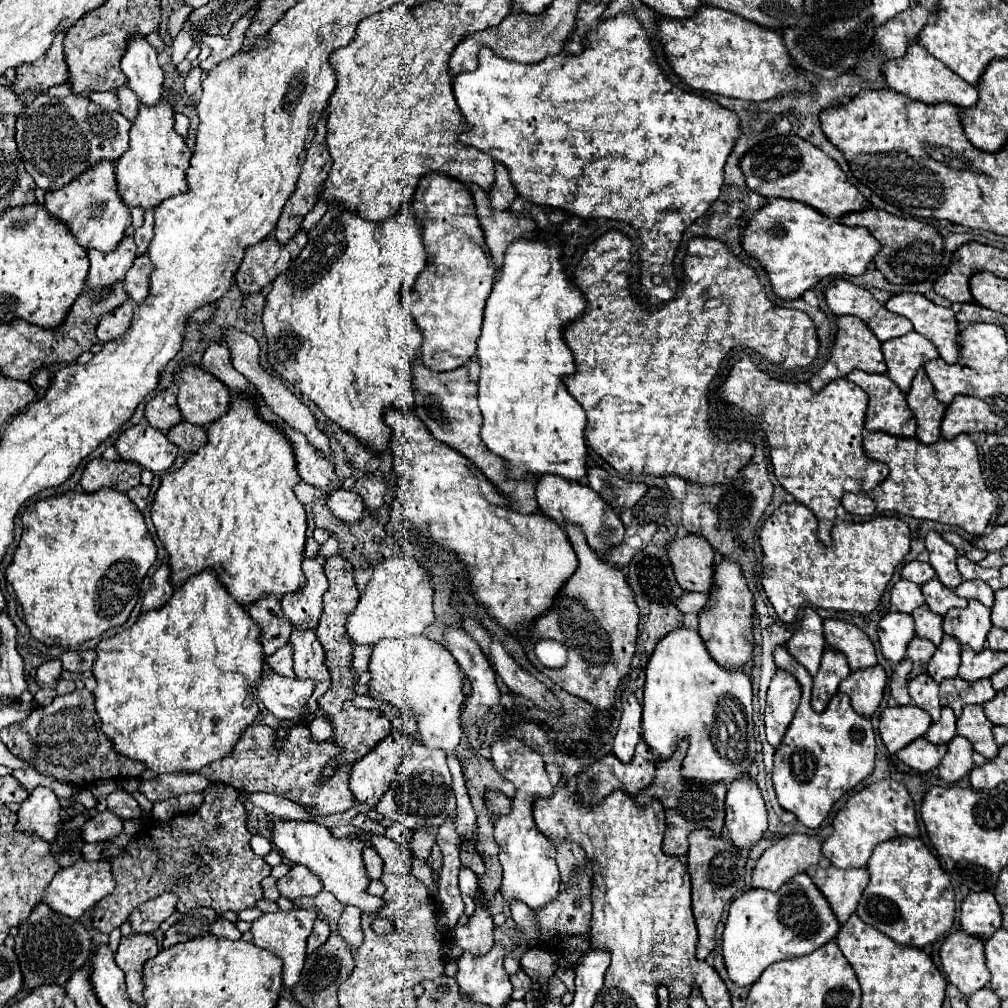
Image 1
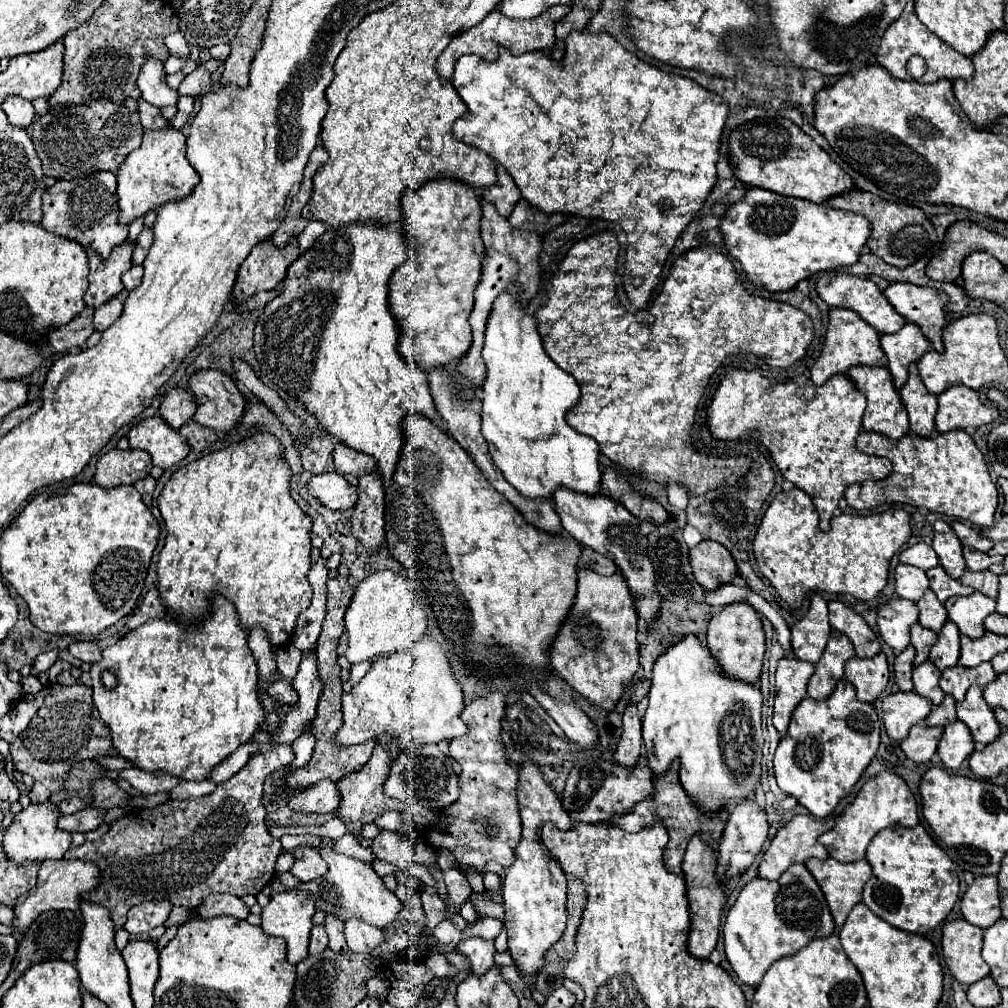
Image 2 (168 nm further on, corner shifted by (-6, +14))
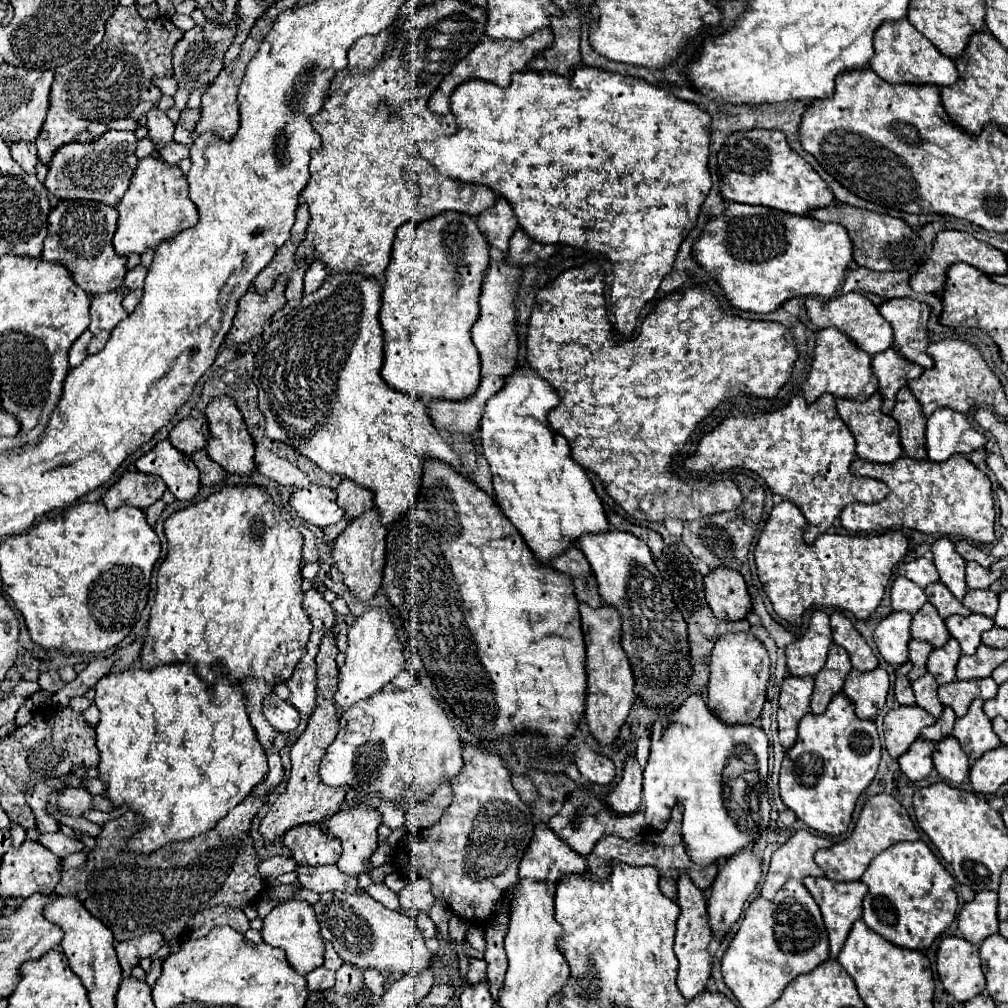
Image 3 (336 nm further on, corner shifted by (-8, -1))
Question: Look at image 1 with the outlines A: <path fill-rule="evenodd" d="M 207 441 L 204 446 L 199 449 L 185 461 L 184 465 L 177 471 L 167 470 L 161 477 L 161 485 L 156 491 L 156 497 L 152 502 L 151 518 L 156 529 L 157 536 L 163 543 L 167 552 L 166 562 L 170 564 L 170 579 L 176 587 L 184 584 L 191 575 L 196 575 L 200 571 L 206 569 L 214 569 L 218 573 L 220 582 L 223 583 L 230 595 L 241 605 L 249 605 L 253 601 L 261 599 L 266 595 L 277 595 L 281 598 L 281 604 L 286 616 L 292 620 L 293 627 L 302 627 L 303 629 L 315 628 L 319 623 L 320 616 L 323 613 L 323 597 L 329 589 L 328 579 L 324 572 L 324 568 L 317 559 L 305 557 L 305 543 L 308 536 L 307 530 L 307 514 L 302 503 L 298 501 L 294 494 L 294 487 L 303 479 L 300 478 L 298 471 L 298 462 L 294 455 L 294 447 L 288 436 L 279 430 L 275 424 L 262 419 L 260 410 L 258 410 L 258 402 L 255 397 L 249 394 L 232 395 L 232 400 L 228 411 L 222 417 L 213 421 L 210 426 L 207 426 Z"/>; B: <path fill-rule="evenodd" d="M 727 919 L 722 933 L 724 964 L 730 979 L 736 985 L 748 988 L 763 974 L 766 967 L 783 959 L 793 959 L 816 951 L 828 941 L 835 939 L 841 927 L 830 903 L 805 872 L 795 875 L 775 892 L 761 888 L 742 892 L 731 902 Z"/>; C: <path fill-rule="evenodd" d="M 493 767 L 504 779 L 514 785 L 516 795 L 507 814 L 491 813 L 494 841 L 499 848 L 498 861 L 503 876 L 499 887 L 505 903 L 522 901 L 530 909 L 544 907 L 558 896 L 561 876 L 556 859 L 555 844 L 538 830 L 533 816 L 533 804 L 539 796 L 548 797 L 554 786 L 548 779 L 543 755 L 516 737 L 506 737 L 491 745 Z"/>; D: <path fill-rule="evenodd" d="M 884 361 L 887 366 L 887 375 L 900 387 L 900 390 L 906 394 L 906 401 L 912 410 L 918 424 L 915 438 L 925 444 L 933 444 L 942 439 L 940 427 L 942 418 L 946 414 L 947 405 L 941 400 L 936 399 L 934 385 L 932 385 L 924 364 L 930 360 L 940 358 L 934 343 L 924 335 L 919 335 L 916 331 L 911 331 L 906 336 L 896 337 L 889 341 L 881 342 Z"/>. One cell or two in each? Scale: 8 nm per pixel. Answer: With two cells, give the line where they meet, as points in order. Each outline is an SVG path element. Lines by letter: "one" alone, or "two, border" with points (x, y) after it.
A: two, border (304, 556), (301, 562), (304, 583), (296, 590), (285, 594), (282, 598)
B: one
C: one
D: two, border (922, 367), (912, 377), (906, 394)

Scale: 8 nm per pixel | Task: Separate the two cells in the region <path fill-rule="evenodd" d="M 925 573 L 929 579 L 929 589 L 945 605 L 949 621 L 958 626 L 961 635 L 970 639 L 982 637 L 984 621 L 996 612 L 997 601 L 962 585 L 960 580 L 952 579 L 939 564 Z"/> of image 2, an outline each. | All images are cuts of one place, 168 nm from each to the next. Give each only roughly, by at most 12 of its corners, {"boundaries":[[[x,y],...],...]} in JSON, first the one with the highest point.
{"boundaries":[[[939,564],[925,573],[940,603],[975,593]],[[975,592],[943,605],[961,635],[978,639],[997,601]]]}

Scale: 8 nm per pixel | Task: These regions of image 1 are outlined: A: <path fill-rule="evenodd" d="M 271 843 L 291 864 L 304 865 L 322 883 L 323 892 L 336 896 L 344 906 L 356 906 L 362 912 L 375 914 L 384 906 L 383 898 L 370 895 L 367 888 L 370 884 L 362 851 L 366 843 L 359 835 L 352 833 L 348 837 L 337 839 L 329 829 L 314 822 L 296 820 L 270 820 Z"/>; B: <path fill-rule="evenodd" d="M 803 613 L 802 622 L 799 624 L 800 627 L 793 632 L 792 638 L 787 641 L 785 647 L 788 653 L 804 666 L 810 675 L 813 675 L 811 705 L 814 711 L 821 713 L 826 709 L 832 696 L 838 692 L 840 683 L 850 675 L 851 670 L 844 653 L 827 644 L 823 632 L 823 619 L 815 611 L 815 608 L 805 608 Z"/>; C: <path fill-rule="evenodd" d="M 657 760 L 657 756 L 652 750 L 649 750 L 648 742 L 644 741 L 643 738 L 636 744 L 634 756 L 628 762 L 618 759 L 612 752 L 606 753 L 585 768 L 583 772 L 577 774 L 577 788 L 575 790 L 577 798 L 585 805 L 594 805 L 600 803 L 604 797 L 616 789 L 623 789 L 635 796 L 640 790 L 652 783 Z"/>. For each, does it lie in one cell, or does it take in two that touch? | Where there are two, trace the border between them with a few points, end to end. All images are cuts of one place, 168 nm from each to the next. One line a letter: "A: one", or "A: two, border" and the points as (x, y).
A: one
B: two, border (827, 644), (822, 651), (815, 676)
C: one

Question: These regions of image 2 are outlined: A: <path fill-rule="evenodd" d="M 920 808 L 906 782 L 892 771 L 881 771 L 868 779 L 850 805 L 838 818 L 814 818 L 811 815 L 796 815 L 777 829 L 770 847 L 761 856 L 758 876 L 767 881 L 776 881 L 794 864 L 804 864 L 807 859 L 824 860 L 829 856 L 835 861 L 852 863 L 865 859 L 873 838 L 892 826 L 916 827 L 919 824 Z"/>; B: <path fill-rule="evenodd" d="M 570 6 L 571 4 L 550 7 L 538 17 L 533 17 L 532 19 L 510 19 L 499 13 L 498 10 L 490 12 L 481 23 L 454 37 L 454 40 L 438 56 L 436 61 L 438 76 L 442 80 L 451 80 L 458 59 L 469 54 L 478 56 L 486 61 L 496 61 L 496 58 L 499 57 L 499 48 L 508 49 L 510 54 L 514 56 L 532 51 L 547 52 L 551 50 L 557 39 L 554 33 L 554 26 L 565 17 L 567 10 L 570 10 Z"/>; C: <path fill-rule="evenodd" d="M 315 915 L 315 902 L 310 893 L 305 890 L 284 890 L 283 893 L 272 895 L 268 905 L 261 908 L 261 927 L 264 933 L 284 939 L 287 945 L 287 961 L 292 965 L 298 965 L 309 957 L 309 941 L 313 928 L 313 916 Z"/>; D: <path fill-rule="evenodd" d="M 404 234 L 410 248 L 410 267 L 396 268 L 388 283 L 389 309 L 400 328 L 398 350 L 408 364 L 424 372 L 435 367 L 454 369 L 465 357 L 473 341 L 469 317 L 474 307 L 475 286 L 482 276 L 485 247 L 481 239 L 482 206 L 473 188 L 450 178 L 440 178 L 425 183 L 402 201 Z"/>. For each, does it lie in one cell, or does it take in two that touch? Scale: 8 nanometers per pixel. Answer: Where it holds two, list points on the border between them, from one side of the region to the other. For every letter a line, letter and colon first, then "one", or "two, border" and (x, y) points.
A: two, border (835, 819), (831, 829), (826, 830), (817, 839), (829, 855)
B: one
C: one
D: one

